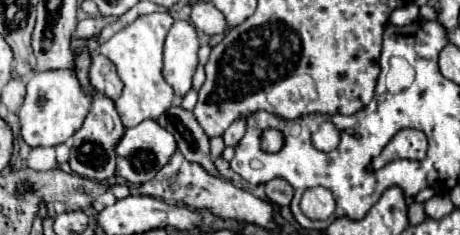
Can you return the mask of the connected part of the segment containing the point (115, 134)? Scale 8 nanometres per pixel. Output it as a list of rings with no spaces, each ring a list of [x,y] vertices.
[[[84,52],[76,58],[76,70],[78,70],[78,78],[80,78],[82,86],[94,96],[94,102],[92,102],[92,110],[88,112],[82,128],[74,134],[74,146],[70,150],[70,168],[72,168],[72,172],[76,172],[84,178],[102,182],[102,180],[108,180],[110,176],[114,176],[114,170],[116,170],[114,148],[116,148],[116,142],[120,140],[120,134],[124,134],[124,124],[114,108],[114,102],[110,98],[104,98],[102,94],[96,94],[96,90],[92,90],[92,84],[88,82],[88,76],[86,76],[90,70],[88,52]]]

